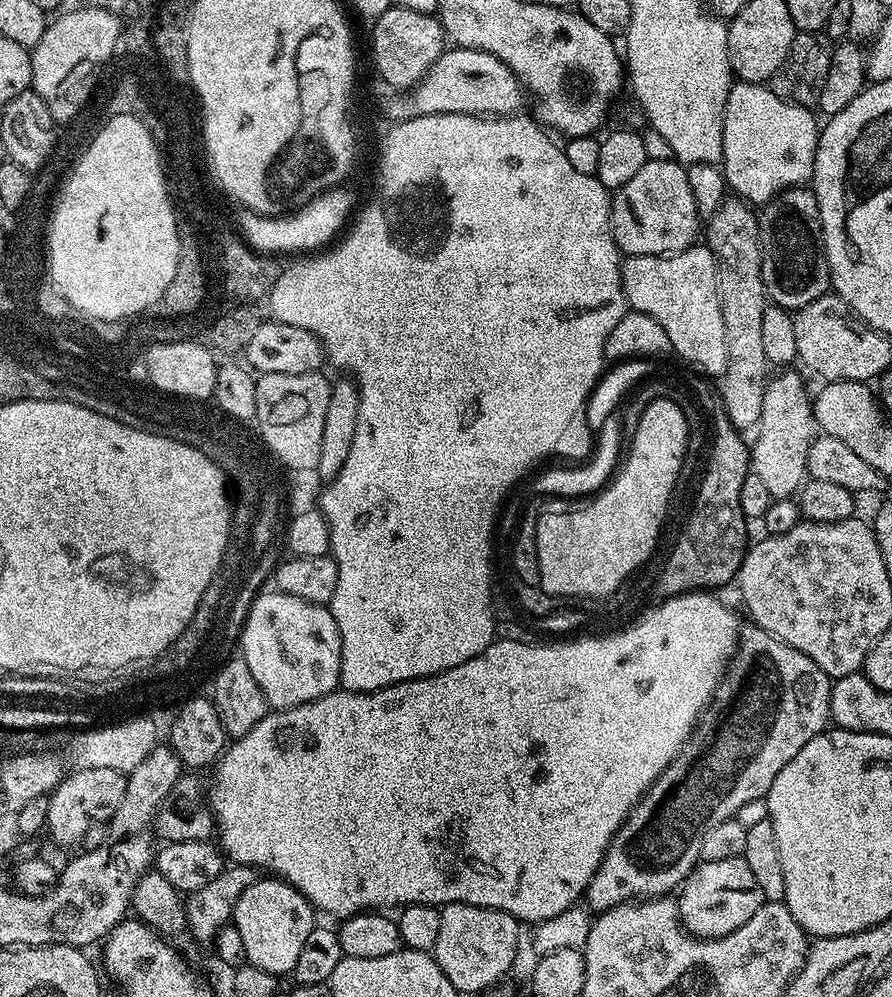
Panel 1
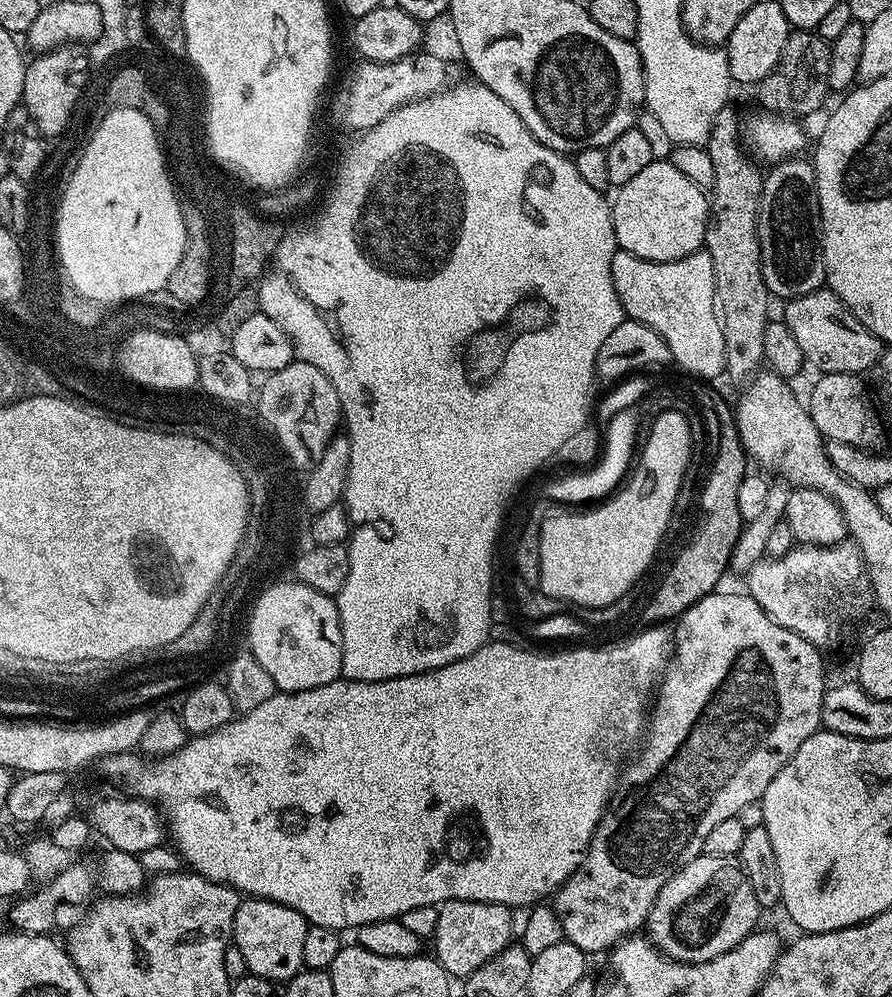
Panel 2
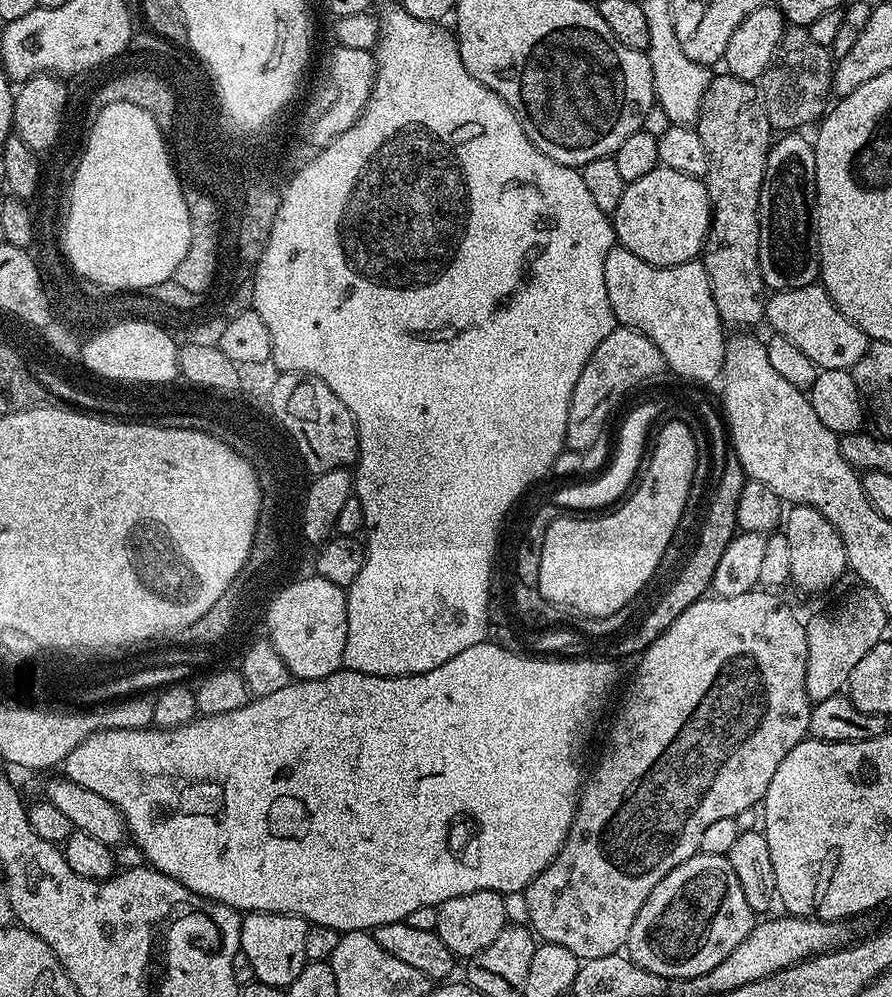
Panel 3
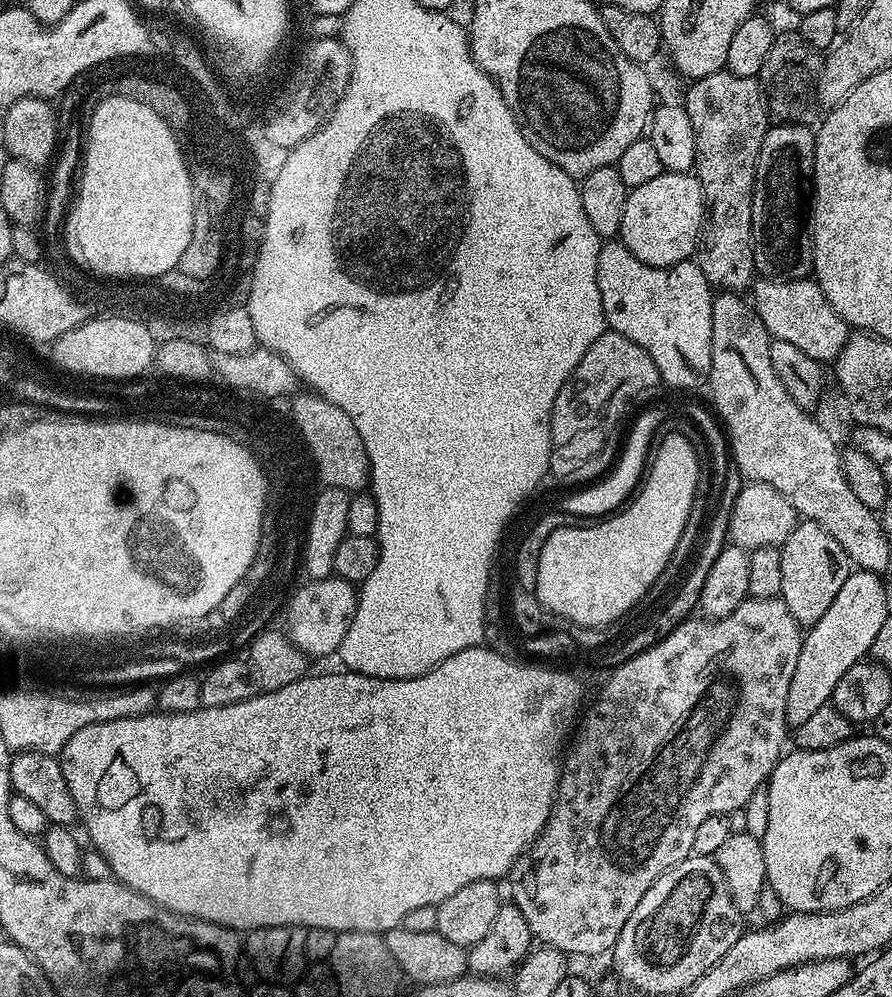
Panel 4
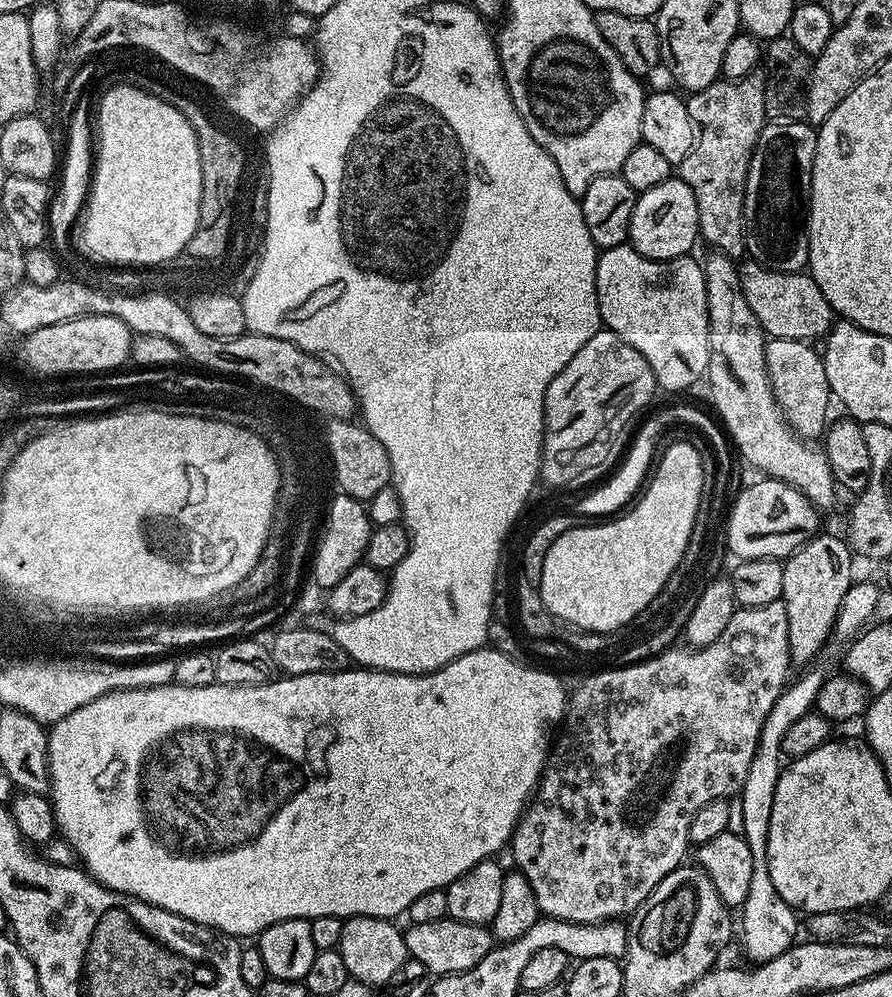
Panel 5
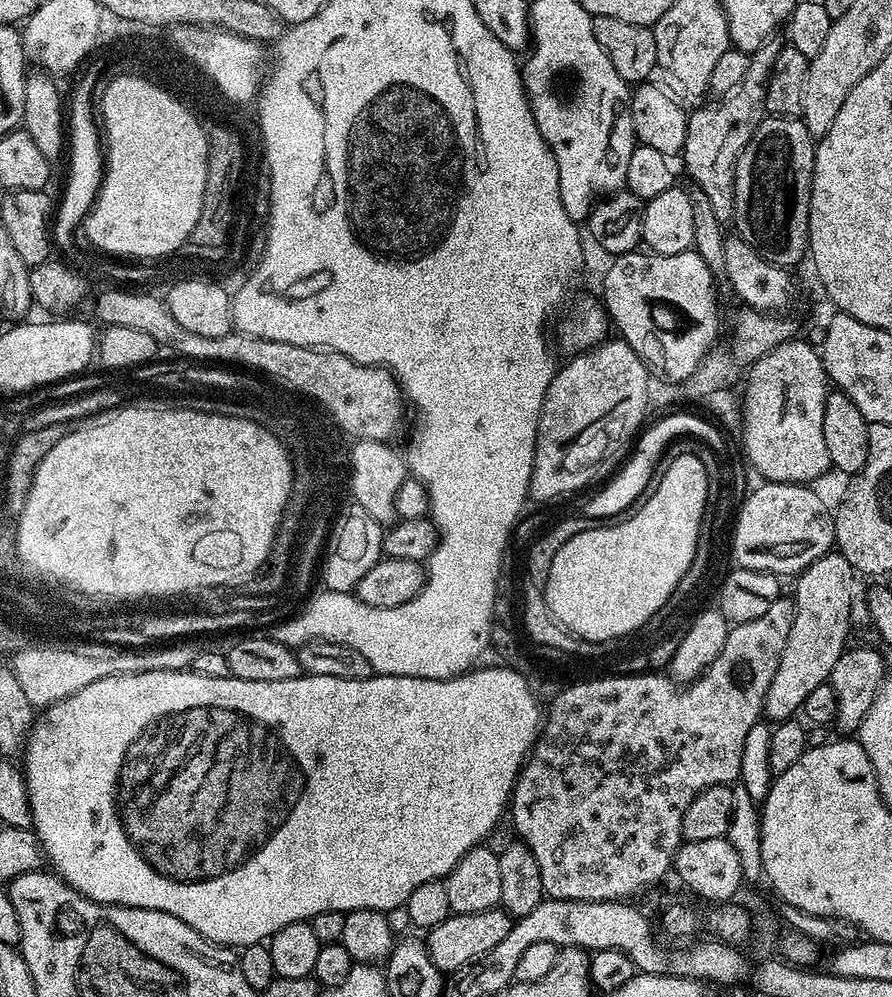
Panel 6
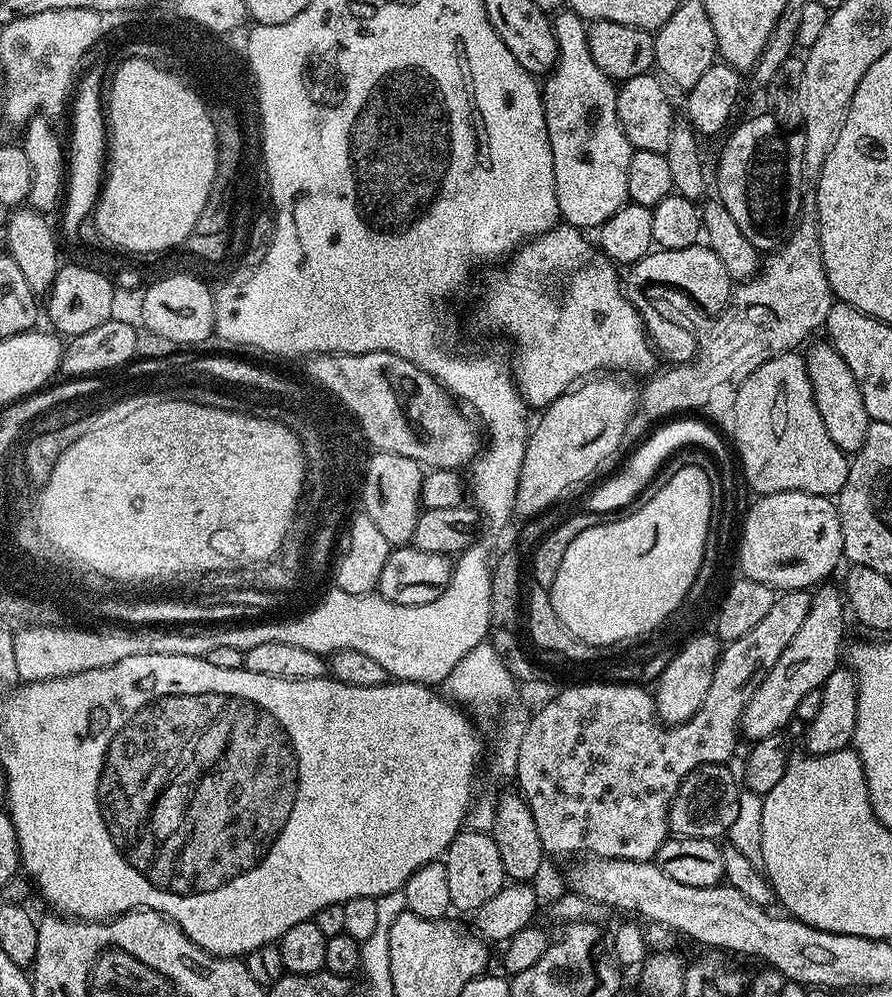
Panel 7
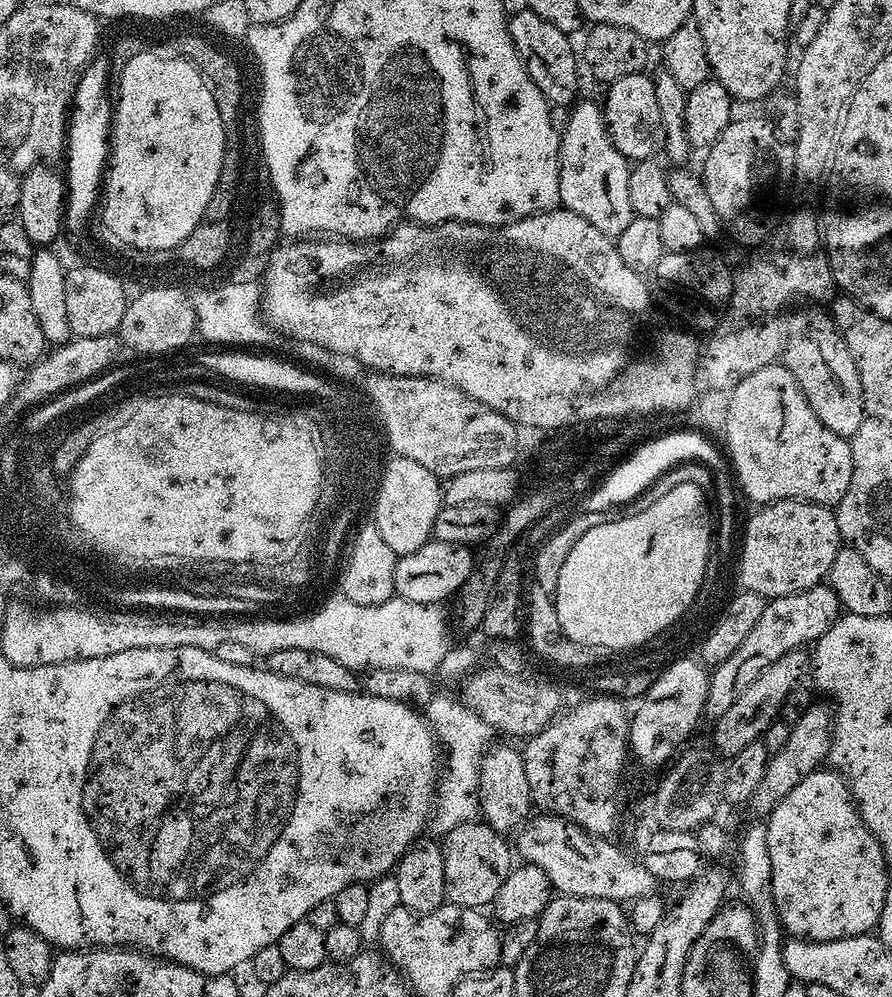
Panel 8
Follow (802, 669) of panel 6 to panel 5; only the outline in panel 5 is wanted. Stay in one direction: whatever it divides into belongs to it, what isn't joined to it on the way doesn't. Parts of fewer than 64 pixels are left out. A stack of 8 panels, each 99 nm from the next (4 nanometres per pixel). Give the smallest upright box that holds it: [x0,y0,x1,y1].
[782,534,854,665]

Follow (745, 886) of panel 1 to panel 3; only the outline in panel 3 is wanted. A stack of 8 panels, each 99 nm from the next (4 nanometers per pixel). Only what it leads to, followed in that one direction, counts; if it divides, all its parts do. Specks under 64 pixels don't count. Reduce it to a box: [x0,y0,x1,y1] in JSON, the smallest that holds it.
[626,854,753,981]

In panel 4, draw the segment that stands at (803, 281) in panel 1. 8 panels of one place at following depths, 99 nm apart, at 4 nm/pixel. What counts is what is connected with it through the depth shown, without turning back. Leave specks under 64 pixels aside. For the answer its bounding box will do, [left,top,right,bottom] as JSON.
[752,124,816,280]

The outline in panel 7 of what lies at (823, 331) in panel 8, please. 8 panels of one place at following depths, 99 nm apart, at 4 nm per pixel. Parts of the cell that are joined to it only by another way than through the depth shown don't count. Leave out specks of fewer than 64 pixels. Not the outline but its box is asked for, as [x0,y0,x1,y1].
[806,343,869,454]

